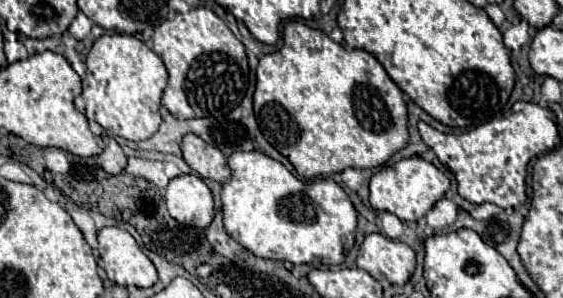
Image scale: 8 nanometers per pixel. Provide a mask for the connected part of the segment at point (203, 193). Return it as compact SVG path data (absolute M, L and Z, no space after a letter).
M196 174L170 180L166 188L166 206L170 216L184 226L208 228L214 218L212 192Z

